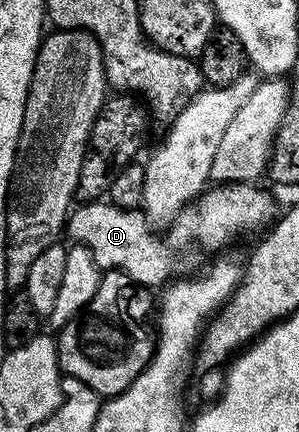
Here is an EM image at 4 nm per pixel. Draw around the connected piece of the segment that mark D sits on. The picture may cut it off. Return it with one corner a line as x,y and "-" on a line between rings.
220,183
212,188
200,193
195,203
185,205
168,225
165,241
148,233
150,224
143,212
120,209
104,199
77,204
66,218
66,233
73,237
73,242
88,249
99,270
125,273
140,287
160,287
173,276
171,273
179,267
180,257
203,249
220,249
239,233
271,226
277,216
271,195
264,189
256,189
260,187
255,184

